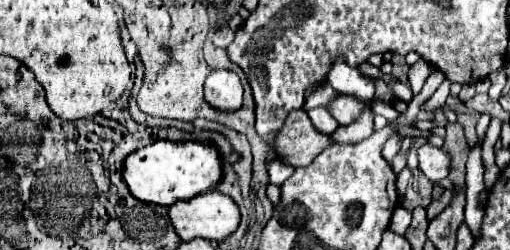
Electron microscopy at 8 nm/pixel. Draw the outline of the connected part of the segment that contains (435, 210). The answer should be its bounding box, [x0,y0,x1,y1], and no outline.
[426,190,452,222]

